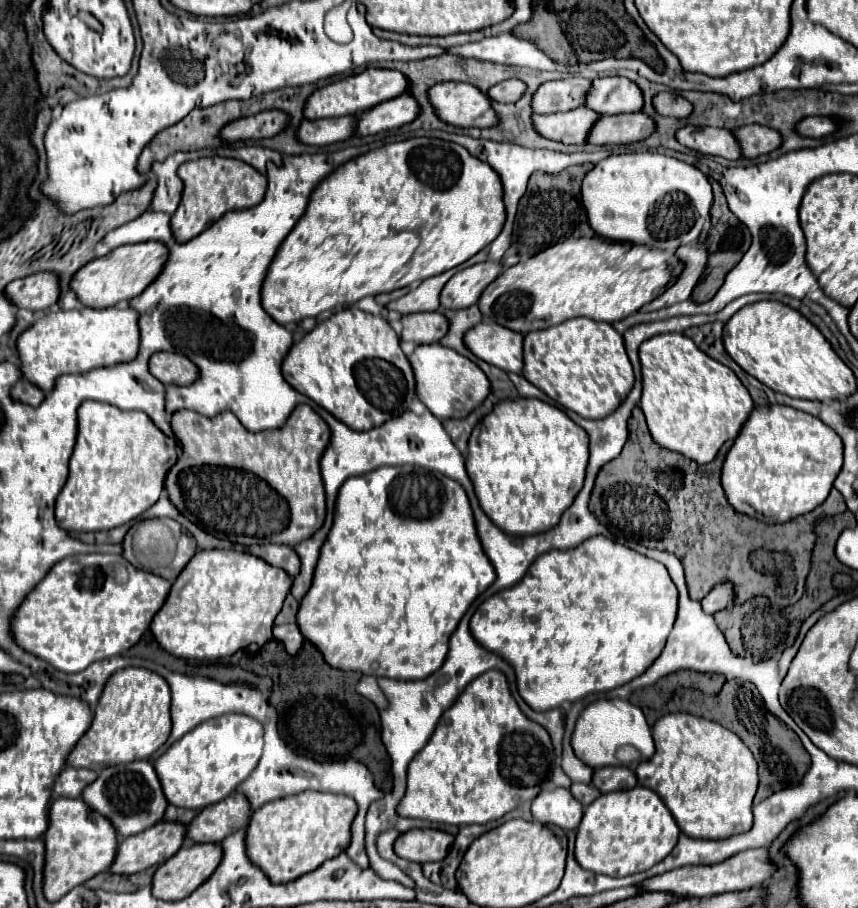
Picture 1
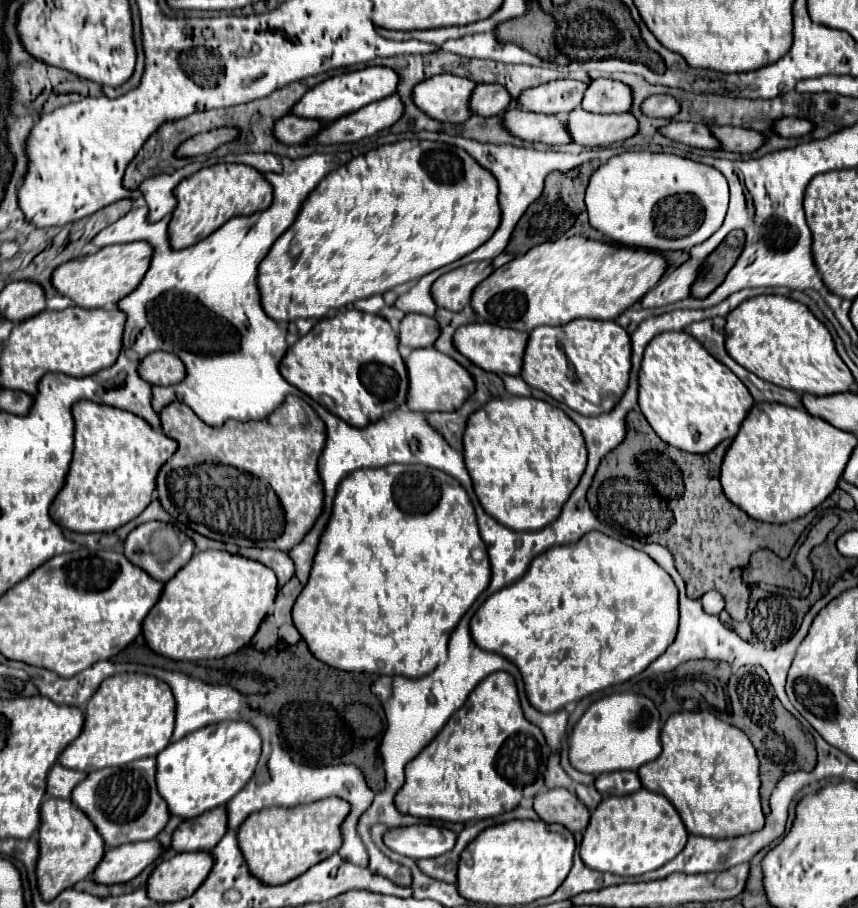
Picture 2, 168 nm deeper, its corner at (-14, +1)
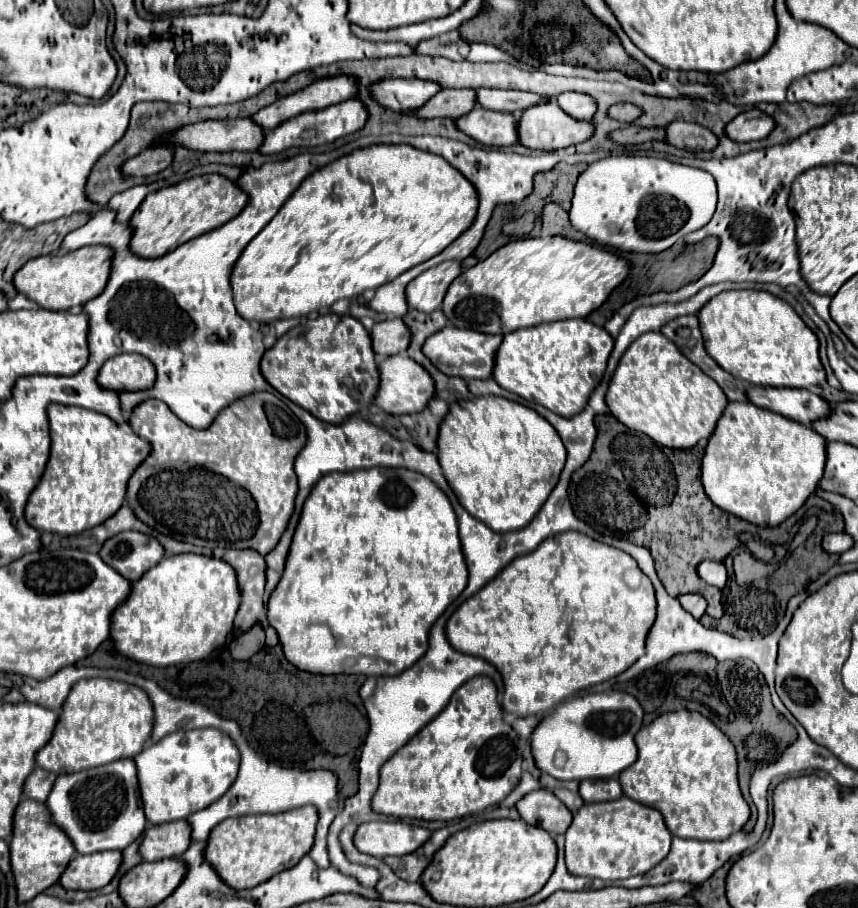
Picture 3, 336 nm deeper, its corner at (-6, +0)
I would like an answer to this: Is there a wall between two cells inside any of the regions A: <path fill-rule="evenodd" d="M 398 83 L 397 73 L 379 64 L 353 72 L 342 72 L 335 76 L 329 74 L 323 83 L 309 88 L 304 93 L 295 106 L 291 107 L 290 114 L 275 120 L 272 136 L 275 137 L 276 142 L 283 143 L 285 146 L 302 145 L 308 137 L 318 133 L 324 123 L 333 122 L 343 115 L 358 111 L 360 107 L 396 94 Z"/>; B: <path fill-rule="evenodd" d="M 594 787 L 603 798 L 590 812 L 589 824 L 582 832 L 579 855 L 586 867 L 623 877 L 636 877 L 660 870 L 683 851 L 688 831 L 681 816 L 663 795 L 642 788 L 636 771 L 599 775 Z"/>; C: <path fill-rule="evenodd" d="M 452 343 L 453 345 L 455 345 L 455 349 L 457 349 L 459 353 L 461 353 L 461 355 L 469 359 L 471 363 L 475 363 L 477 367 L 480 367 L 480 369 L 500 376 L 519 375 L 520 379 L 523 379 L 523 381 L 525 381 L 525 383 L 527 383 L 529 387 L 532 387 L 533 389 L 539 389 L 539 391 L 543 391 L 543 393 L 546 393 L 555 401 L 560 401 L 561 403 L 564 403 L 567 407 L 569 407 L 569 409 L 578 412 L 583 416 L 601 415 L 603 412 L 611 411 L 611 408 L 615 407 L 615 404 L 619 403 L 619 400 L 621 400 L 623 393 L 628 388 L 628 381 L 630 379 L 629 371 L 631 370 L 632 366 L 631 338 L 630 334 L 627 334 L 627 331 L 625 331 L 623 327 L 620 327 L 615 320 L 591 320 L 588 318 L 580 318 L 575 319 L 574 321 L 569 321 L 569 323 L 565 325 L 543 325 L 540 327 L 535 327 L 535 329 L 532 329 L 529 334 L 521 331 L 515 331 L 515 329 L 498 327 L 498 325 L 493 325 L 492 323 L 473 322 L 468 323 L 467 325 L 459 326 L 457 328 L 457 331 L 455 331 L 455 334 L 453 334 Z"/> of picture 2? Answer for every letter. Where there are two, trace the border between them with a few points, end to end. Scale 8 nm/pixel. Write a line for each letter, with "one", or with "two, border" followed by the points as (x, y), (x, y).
A: two, border (290, 114), (292, 113), (302, 118), (315, 118), (324, 122)
B: two, border (641, 788), (629, 794), (610, 794), (603, 797)
C: two, border (529, 334), (522, 353), (519, 374)

